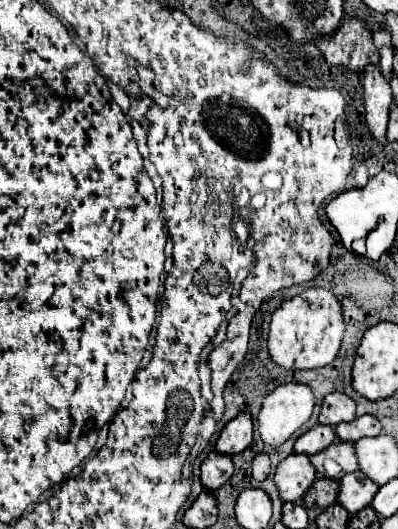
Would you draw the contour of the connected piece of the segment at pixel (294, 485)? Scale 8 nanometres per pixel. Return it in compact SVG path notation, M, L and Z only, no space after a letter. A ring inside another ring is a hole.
M290 454L278 464L274 474L274 484L284 502L300 500L314 480L314 468L310 466L310 458L304 454Z

